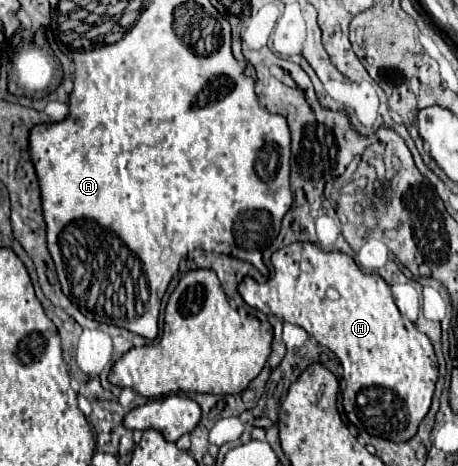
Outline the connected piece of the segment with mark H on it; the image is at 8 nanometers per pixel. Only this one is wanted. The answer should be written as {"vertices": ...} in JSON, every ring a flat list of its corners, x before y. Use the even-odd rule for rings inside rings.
{"vertices":[[295,241,275,251,271,255,271,263,275,267,275,275,267,283,261,285,253,277,245,277,239,283,239,293,245,299,245,303,267,315,275,315,281,321,303,327,323,347,331,349,337,355,343,368,343,409,347,419,357,429,363,429,373,437,389,439,395,443,409,441,417,433,419,423,431,407,431,397,435,391,439,371,431,341,413,322,399,313,391,295,391,287,379,275,363,273,349,255,325,253,309,241]]}

